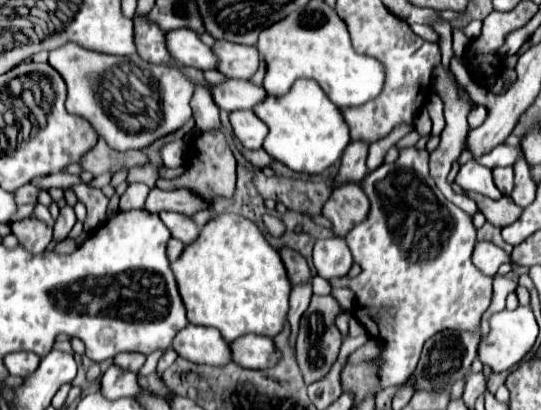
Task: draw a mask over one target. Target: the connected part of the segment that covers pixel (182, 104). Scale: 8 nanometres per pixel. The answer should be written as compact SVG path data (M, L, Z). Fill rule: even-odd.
M65 43L49 53L49 65L59 71L67 83L67 111L85 117L95 127L97 135L103 135L107 145L115 151L143 149L151 141L177 131L191 117L191 81L179 71L149 65L137 55L115 57L83 49L79 43ZM123 67L127 71L125 81L121 81L125 83L125 93L111 95L113 83L103 81L109 77L109 73Z

